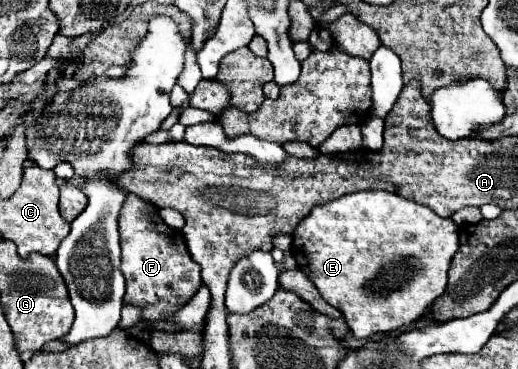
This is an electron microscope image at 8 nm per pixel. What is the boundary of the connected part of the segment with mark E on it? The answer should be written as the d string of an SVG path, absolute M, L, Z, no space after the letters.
M361 191L361 193L341 195L339 199L333 199L329 203L323 203L323 205L317 205L315 209L311 209L311 213L293 231L293 249L291 251L293 251L293 257L297 259L299 269L315 283L319 293L333 307L337 307L343 313L351 333L357 339L369 339L371 335L393 333L393 331L399 331L403 327L409 327L411 323L415 323L419 317L423 317L429 311L433 301L437 297L441 297L445 287L447 287L447 271L449 271L451 259L453 259L457 249L459 249L459 235L457 235L457 225L453 223L453 219L443 219L435 211L431 211L429 207L423 207L423 205L419 205L415 201L407 201L407 199L403 199L403 197L395 195L395 193L389 193L389 191Z

